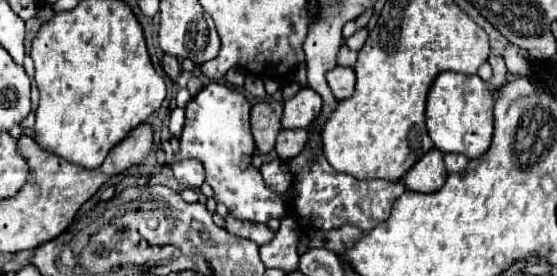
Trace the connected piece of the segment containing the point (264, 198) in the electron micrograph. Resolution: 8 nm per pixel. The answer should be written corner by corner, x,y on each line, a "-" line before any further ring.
219,83
205,85
185,107
185,125
183,125
183,133
179,137
179,145
181,145
179,159
197,159
197,161
203,163
205,173
207,173
205,181
213,187
215,201
227,205
229,213
235,219
253,221
253,223
267,223
269,219
283,219
287,215
287,211
283,207
281,195
267,189
259,169
255,169
251,165
251,155
253,155
253,149
255,149
255,141
253,141
253,135
251,135
249,111
251,111
251,105
241,93
235,93
233,89
229,89
225,85
219,85

